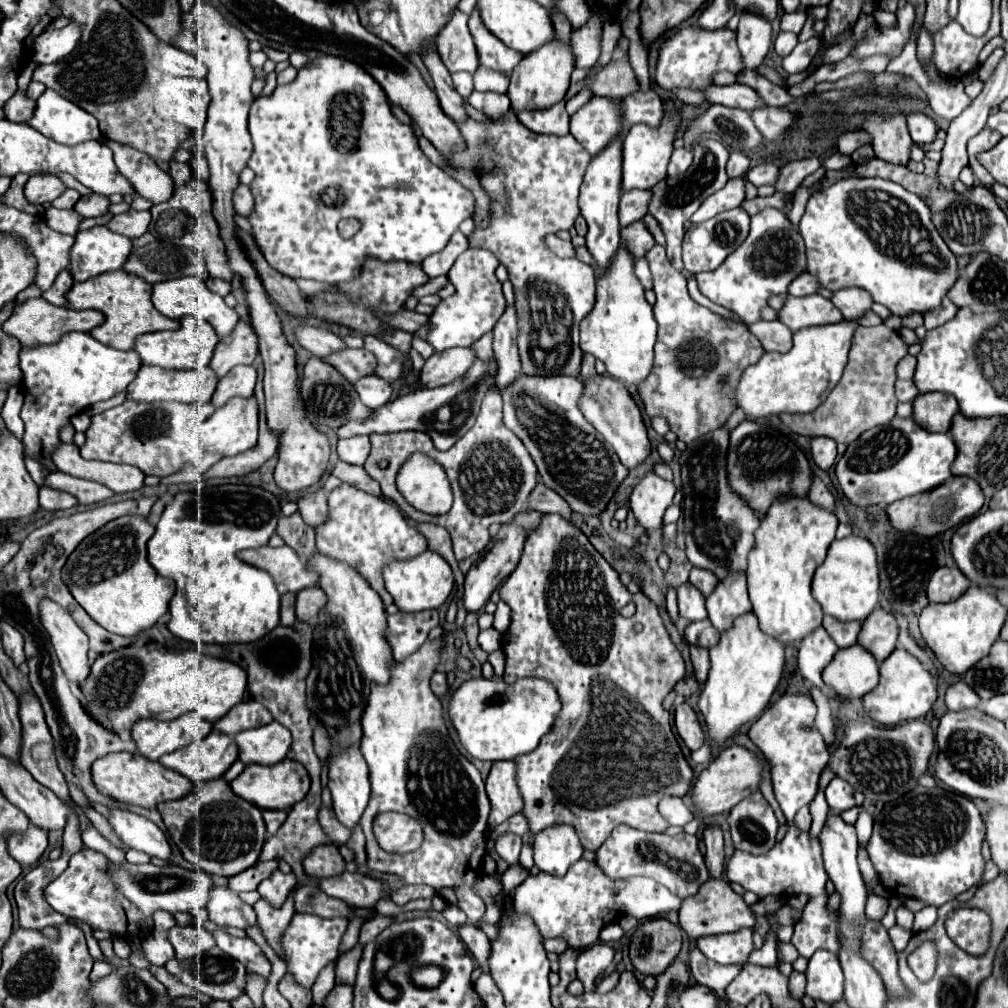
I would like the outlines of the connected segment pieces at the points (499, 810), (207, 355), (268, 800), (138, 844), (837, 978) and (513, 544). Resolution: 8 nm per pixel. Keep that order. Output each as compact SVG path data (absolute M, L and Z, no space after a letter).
M513 760L493 762L493 768L487 778L487 796L491 800L489 812L489 828L497 828L497 824L505 822L515 812L521 812L521 792L515 780L517 766Z
M183 316L179 330L143 334L143 336L137 338L133 348L139 352L143 364L161 366L161 368L167 368L167 370L193 370L193 368L205 368L209 364L217 342L219 342L219 336L207 320Z
M285 758L283 762L273 764L273 766L249 764L231 782L231 788L233 788L233 792L237 792L237 796L241 796L243 800L249 800L251 804L257 804L257 808L261 808L261 810L287 810L307 796L309 774L299 762L295 762L291 758Z
M111 810L109 822L115 834L133 850L141 850L151 858L161 858L171 862L171 846L165 834L147 818L127 812L127 810Z
M817 950L805 970L807 988L805 994L825 1004L835 1004L843 998L843 970L835 954Z
M523 510L521 514L517 514L513 518L513 522L501 526L499 534L487 544L487 548L483 550L483 554L479 556L479 560L473 562L473 566L465 574L465 584L463 584L463 588L465 588L465 608L469 612L475 612L475 610L483 608L485 602L487 602L487 598L491 596L491 592L497 588L497 584L501 584L501 580L507 578L515 570L515 566L517 566L517 562L521 558L527 534L541 522L541 518L543 518L543 512Z

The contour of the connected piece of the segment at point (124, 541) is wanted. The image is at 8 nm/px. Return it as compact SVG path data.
M123 516L117 518L91 536L87 536L75 552L69 556L67 564L63 566L63 582L69 586L73 598L85 608L85 612L105 630L119 634L119 636L135 636L151 626L169 610L169 600L175 594L175 584L171 578L159 576L147 560L147 542L153 536L155 528L147 522L147 518L139 516Z

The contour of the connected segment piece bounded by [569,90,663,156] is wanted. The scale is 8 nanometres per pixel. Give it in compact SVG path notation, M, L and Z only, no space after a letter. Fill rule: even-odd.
M653 90L647 92L633 92L629 96L625 96L623 100L615 100L615 98L605 98L605 96L593 96L583 108L579 108L573 116L571 116L571 134L573 138L591 154L595 156L597 152L601 152L619 132L627 132L627 128L631 124L637 122L645 122L651 126L657 126L663 118L663 106L659 96Z

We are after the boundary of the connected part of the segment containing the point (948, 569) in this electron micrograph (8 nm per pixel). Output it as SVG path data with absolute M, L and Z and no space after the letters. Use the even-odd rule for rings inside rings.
M943 566L933 572L927 584L927 598L931 604L947 604L957 600L969 586L971 582L963 576L963 572L959 572L957 566Z

